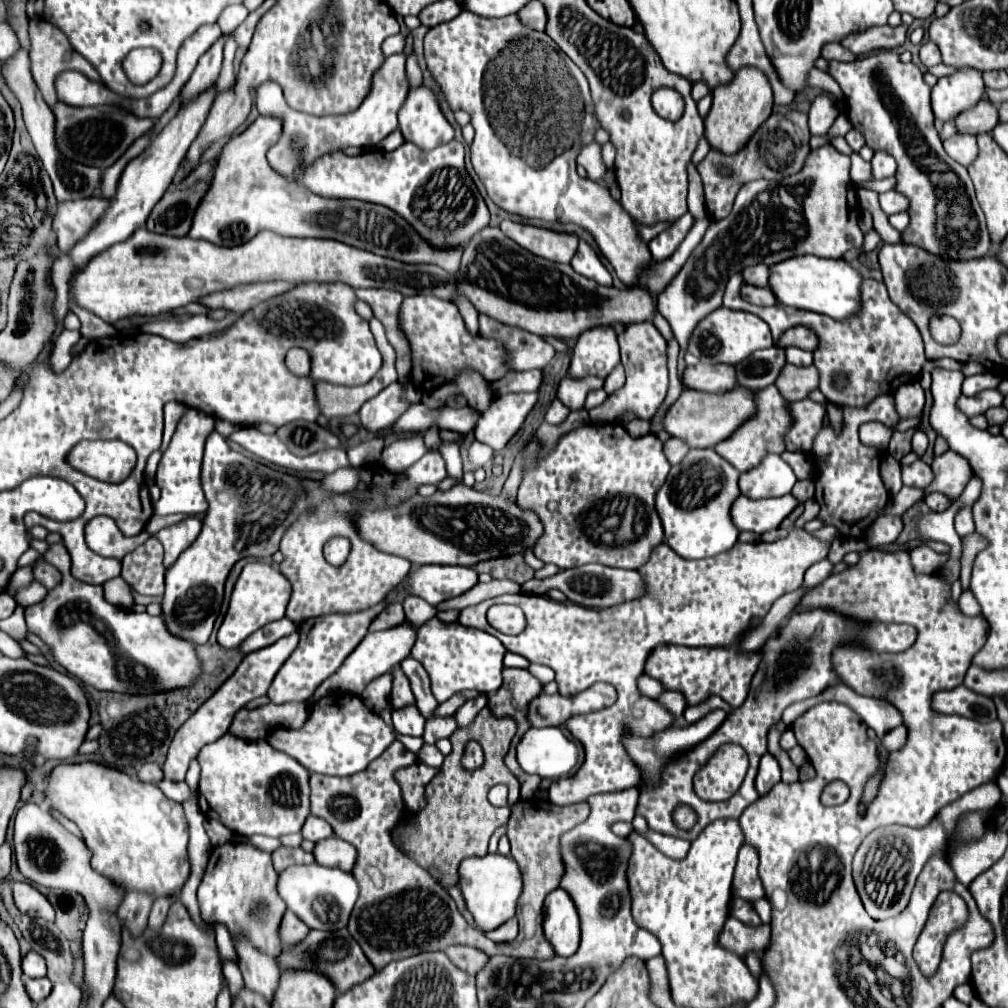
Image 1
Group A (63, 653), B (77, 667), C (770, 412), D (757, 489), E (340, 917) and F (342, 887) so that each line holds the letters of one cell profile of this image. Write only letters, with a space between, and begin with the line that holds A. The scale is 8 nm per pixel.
A B
C
D
E F

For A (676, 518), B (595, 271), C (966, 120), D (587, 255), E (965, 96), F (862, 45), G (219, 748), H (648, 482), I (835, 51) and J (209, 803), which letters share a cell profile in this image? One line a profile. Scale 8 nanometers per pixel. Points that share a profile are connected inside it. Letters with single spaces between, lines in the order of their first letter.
A
B D
C
E
F
G J
H
I

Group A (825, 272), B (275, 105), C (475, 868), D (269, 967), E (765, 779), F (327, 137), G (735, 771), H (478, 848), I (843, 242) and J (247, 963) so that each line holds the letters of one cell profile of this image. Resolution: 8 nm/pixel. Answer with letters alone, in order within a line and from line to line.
A
B F
C
D J
E
G
H
I

